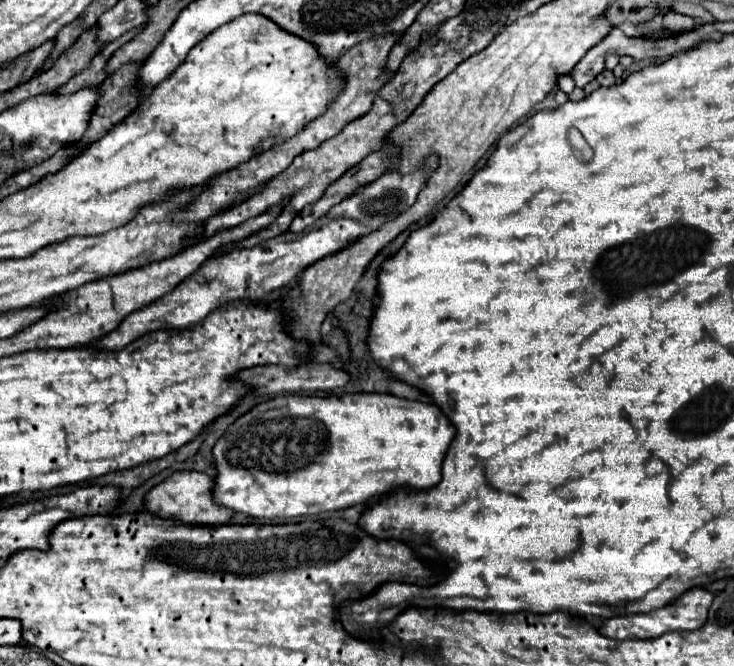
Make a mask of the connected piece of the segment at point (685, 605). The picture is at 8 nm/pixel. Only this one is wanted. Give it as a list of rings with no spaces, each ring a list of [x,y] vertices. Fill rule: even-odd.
[[[691,588],[679,600],[675,600],[673,604],[663,606],[663,608],[651,612],[651,614],[631,614],[631,616],[609,618],[609,620],[603,622],[599,632],[603,632],[603,636],[607,636],[607,638],[627,640],[627,638],[655,638],[655,636],[661,636],[667,630],[697,630],[705,624],[707,612],[713,604],[713,598],[715,596],[705,588]]]

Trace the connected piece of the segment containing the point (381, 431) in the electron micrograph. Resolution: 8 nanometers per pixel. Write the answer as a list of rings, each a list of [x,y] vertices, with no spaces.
[[[361,392],[329,398],[303,394],[277,396],[239,416],[213,446],[213,464],[217,470],[213,500],[253,518],[289,520],[295,516],[343,510],[387,494],[403,484],[429,488],[441,480],[441,464],[453,436],[453,424],[431,402]]]

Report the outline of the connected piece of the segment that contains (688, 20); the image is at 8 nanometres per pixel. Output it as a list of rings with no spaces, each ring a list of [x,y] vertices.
[[[667,12],[663,16],[663,26],[671,32],[685,32],[685,30],[693,30],[695,28],[695,20],[691,16],[685,14],[677,14],[677,12]]]

